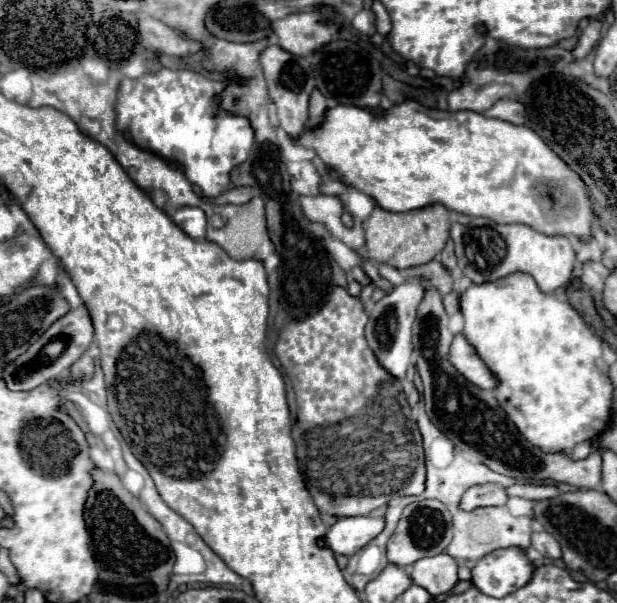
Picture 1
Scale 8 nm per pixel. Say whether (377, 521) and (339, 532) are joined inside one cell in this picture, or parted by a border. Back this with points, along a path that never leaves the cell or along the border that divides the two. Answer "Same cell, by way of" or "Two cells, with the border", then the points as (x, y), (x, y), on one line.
Same cell, by way of (357, 527)

